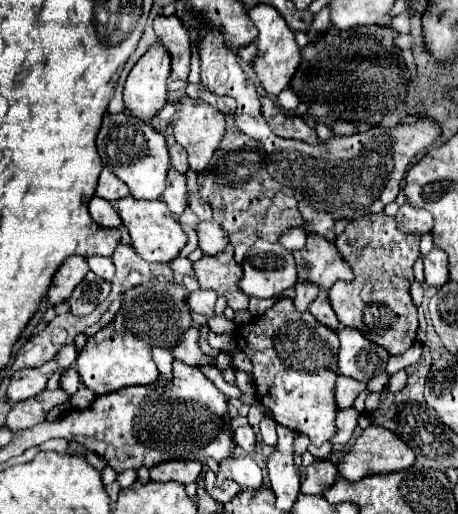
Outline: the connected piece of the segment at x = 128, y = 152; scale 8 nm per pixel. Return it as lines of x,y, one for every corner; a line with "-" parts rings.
122,113
122,115
104,117
96,145
102,161
106,165
108,163
112,165
110,167
112,173
116,173
116,177
120,177
128,185
132,197
140,197
148,201
162,197
166,189
166,175
170,169
170,155
162,133
158,133
154,127
142,121
140,127
136,127
136,119
130,119

